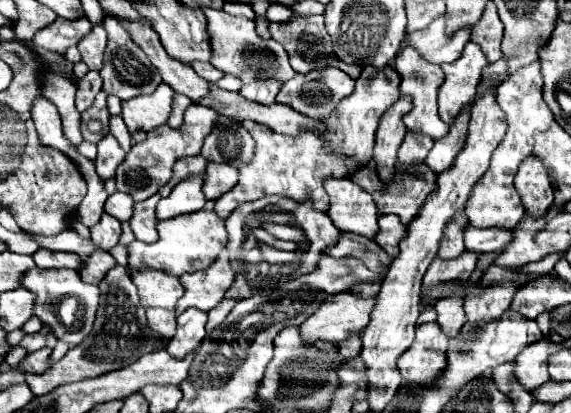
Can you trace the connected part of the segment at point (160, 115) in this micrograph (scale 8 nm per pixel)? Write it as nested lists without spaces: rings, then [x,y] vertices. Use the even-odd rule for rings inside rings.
[[[160,83],[158,89],[150,95],[132,97],[128,101],[122,101],[122,119],[126,121],[130,133],[138,129],[156,129],[166,123],[170,115],[174,91],[166,83]]]

